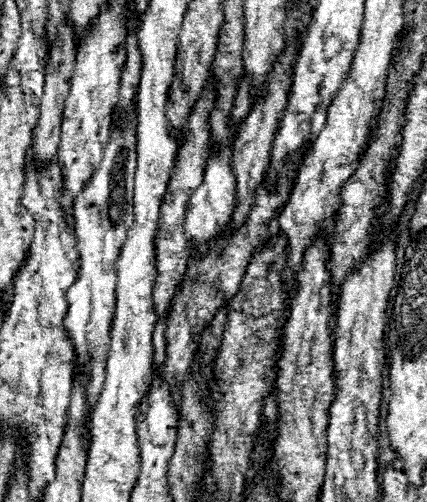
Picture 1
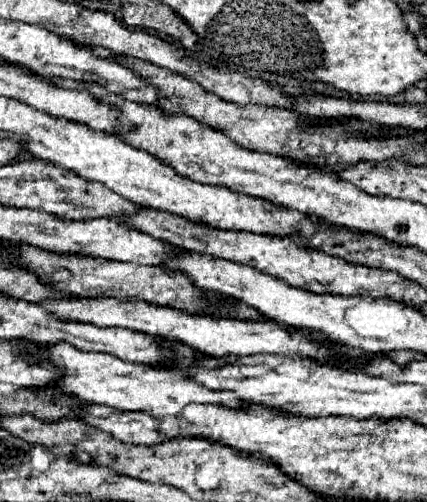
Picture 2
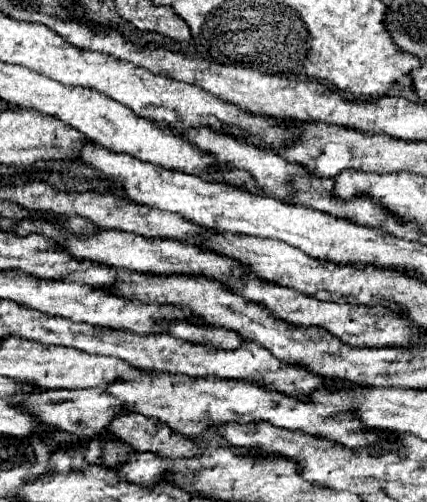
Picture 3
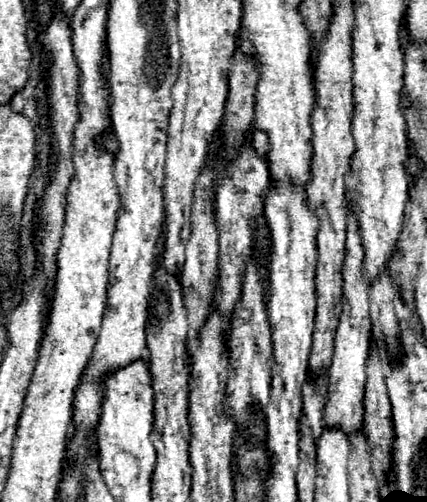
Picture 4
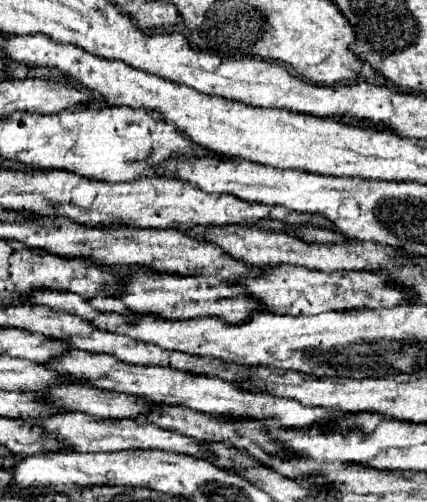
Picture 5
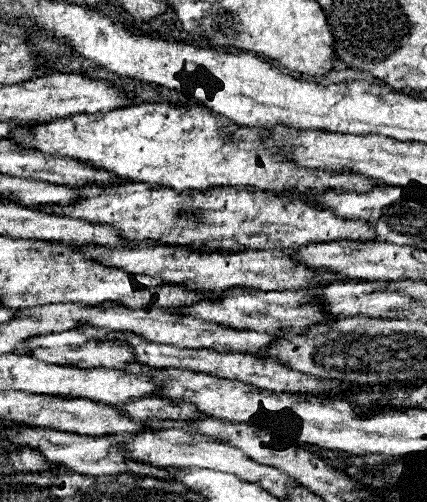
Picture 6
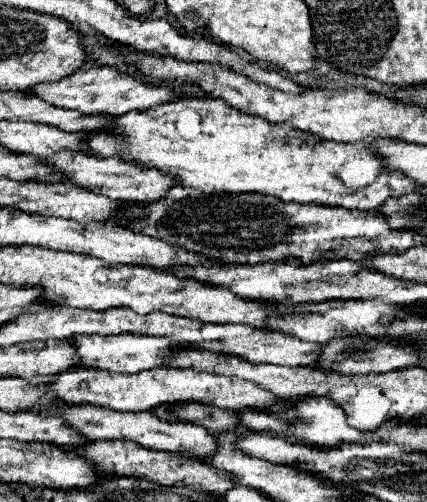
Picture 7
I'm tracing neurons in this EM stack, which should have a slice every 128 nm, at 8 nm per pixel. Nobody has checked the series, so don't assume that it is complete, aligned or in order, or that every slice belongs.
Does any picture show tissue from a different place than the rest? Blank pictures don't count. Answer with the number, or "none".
none

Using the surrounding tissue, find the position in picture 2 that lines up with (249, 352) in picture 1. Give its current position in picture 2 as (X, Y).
(317, 223)

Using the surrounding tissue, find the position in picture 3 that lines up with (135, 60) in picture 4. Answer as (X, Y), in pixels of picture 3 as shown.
(413, 198)

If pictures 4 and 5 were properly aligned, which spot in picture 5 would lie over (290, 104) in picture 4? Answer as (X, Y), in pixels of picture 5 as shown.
(349, 346)

